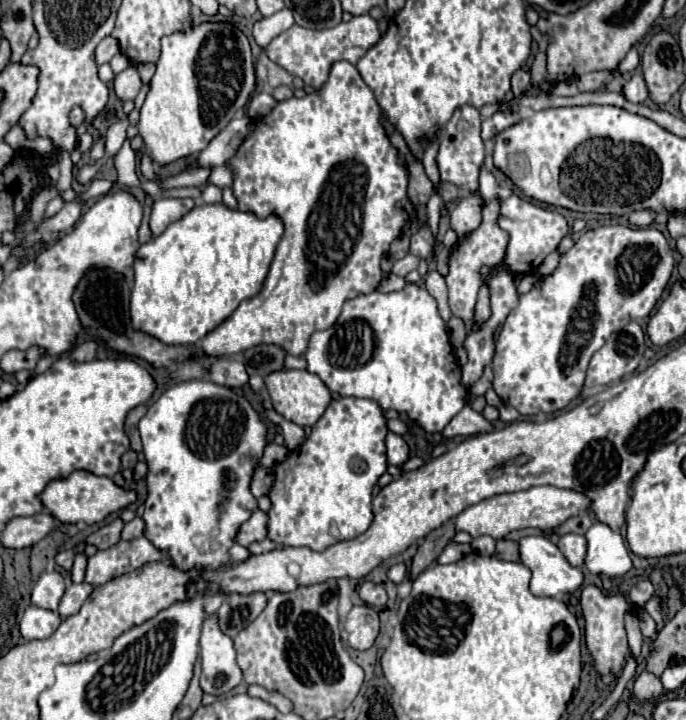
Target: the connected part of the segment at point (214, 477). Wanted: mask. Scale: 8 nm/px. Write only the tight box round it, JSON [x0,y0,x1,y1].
[138,380,266,570]

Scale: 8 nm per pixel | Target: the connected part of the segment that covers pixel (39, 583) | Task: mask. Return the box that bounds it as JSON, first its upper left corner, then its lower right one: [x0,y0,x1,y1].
[32,570,64,612]

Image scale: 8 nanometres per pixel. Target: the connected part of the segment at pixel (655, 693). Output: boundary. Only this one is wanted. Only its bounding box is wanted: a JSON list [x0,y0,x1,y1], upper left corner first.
[634,672,664,702]

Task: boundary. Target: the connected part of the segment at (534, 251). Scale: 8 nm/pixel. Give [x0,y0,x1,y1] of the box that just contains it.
[498,194,570,276]

